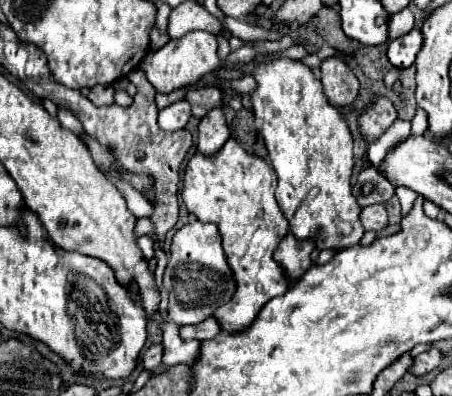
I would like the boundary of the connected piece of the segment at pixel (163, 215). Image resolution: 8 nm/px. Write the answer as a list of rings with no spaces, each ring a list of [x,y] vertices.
[[[30,44],[30,66],[26,70],[26,86],[32,94],[36,94],[42,100],[52,100],[56,106],[62,106],[70,110],[84,126],[84,130],[98,140],[102,146],[110,148],[114,154],[114,170],[126,172],[126,174],[148,174],[154,178],[154,202],[152,202],[152,224],[158,236],[166,236],[166,232],[176,224],[178,220],[178,184],[180,184],[180,166],[192,146],[192,136],[188,130],[178,132],[164,132],[156,124],[156,88],[150,84],[144,72],[137,68],[131,71],[128,79],[137,88],[134,96],[134,104],[128,108],[122,108],[118,104],[110,106],[94,106],[86,96],[82,96],[78,90],[62,88],[62,84],[54,82],[50,76],[46,56],[40,52],[34,44]]]

